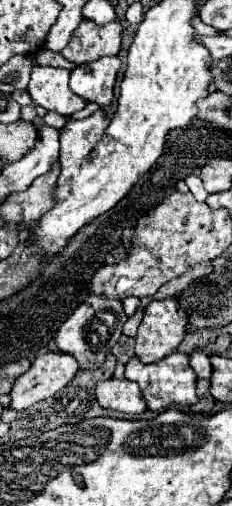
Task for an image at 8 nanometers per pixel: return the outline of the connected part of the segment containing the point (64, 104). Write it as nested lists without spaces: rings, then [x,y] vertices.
[[[37,65],[31,73],[27,91],[35,105],[47,111],[57,111],[63,117],[73,115],[85,107],[85,101],[69,89],[69,71]]]

